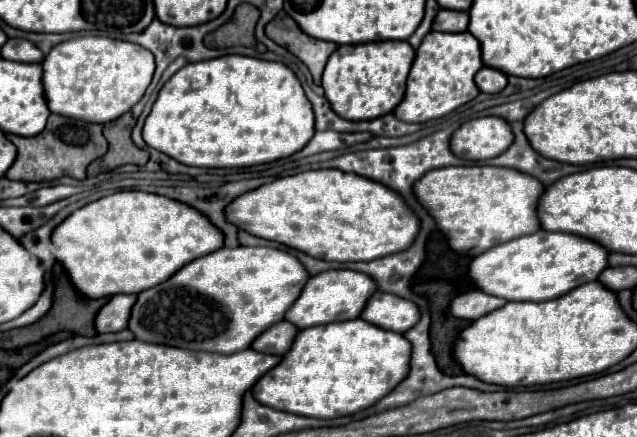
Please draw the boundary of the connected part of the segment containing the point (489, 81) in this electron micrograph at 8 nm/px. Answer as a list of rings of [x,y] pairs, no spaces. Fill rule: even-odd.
[[[483,67],[475,75],[475,83],[483,93],[499,93],[507,85],[507,75],[493,67]]]

